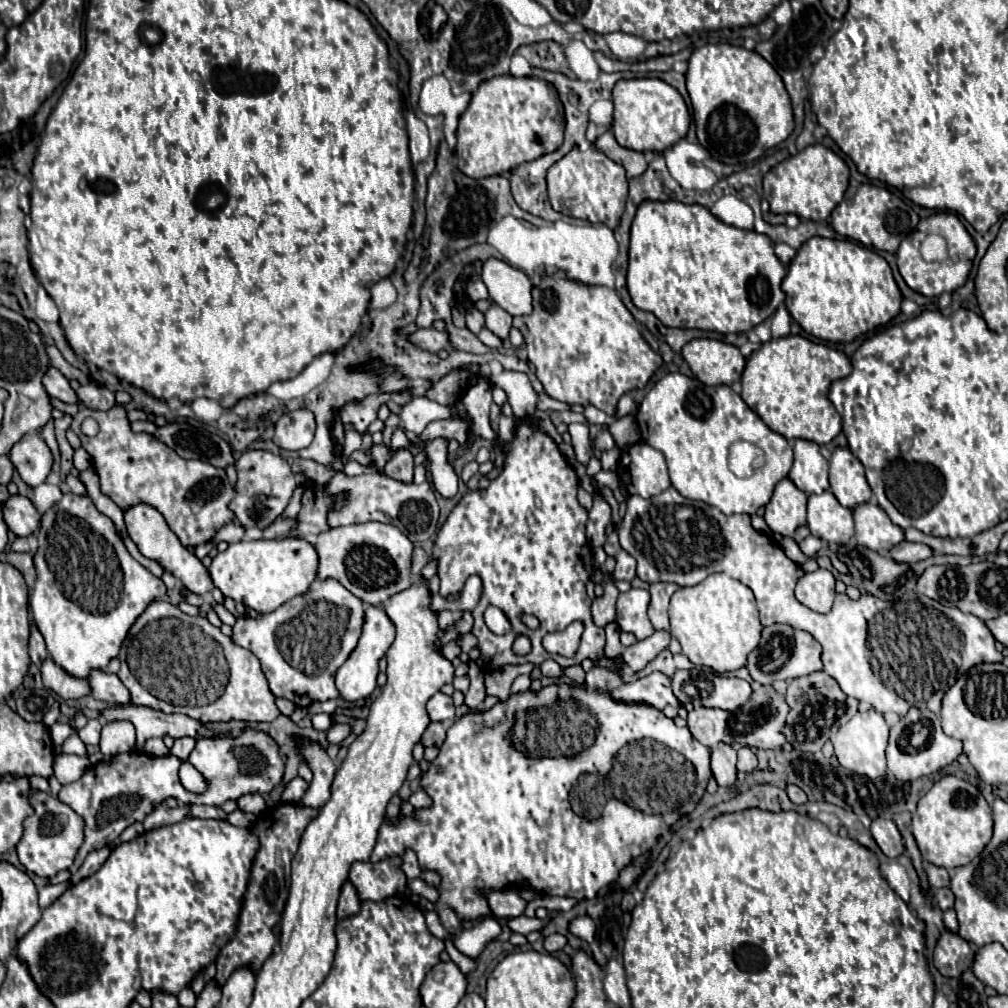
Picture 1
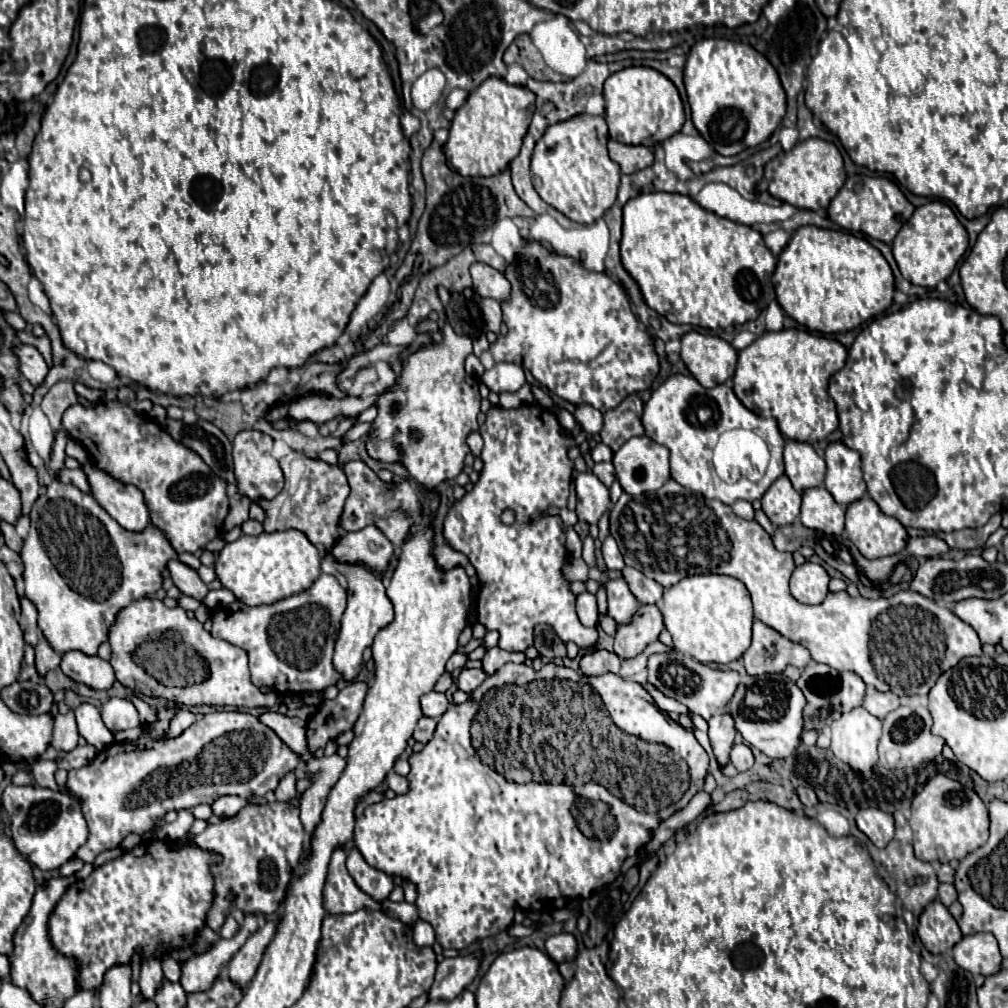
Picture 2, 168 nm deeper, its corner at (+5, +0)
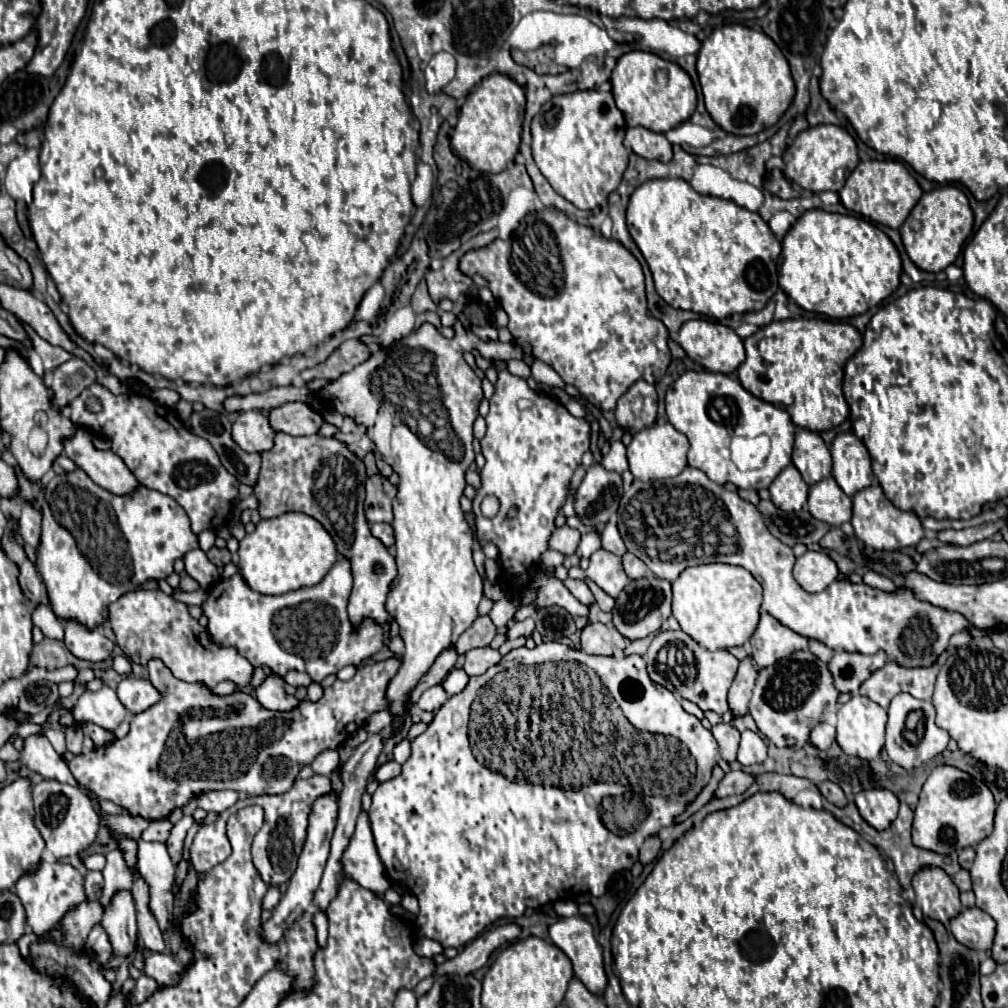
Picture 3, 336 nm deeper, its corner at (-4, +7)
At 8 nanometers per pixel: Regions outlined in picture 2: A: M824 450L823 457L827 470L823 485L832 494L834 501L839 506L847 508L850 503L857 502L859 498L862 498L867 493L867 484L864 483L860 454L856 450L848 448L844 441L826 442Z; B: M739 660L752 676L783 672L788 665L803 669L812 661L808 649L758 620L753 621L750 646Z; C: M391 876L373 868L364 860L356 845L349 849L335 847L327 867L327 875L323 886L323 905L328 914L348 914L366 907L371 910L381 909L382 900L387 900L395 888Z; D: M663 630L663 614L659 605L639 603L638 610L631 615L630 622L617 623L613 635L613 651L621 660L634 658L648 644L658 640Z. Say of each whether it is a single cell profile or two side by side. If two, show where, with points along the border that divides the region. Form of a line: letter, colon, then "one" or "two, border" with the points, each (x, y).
A: one
B: one
C: two, border (348, 850), (346, 852), (345, 867), (349, 876), (363, 892), (378, 903)
D: one

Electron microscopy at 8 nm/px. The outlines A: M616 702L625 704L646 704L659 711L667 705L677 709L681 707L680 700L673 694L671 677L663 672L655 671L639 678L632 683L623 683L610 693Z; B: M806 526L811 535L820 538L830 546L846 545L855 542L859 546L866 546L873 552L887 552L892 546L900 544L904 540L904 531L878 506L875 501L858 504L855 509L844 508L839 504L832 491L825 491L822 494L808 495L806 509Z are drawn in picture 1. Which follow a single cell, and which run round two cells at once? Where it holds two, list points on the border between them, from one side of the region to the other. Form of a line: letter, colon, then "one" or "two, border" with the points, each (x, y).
A: one
B: two, border (852, 509), (853, 525), (853, 541)

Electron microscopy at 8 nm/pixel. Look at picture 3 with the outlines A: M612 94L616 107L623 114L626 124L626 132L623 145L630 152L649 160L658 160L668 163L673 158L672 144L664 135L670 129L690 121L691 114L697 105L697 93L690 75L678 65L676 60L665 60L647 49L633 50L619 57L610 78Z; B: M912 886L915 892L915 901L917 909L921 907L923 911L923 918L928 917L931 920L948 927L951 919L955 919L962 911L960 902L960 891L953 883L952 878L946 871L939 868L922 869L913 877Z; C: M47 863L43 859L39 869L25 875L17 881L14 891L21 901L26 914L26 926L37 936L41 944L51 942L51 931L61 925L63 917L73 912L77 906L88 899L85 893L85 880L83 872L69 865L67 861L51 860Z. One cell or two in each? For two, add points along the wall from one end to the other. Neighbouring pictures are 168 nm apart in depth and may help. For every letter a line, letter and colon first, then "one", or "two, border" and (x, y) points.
A: two, border (626, 128), (640, 125), (655, 132), (664, 133)
B: one
C: one

